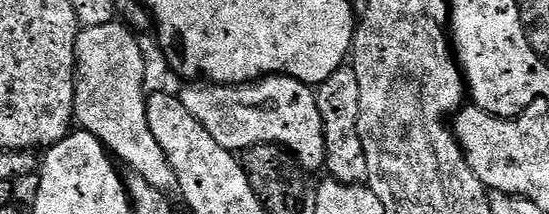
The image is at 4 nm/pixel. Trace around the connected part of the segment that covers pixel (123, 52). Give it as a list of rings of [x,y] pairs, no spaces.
[[[117,20],[99,24],[99,28],[87,26],[78,33],[75,44],[77,68],[73,84],[73,117],[76,125],[91,136],[98,138],[118,163],[126,162],[133,169],[130,171],[143,180],[147,180],[147,184],[151,184],[151,188],[155,188],[163,195],[173,196],[178,193],[177,177],[163,148],[159,148],[159,140],[155,140],[155,136],[151,136],[151,124],[147,124],[145,54],[141,51],[137,40],[139,40],[138,35],[129,26]]]

